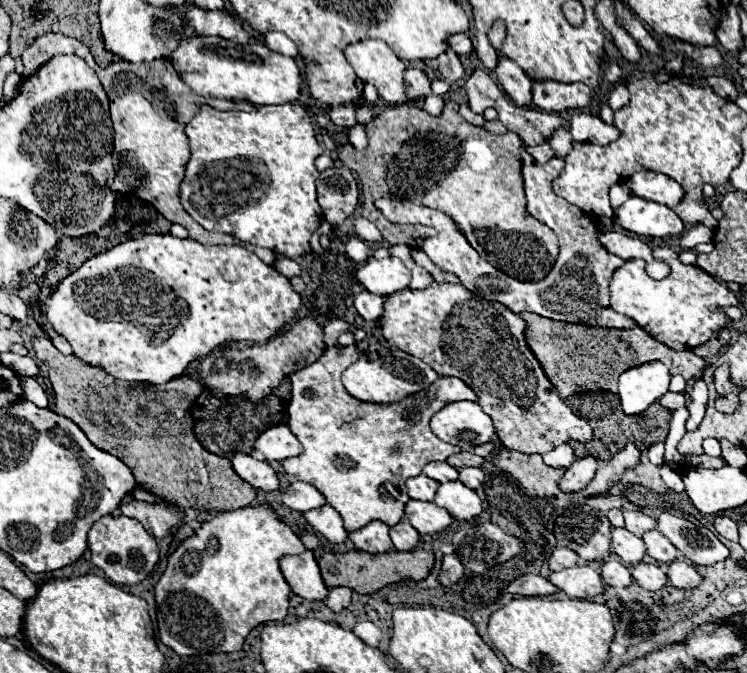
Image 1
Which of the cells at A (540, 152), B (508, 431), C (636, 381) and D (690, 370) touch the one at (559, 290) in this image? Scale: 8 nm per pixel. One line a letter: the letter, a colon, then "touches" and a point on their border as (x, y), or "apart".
A: touches (545, 162)
B: touches (487, 299)
C: apart
D: touches (576, 322)

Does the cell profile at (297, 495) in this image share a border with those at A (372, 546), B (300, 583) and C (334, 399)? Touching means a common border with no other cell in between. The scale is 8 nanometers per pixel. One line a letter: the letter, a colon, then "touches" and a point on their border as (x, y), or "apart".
A: apart
B: apart
C: touches (313, 487)

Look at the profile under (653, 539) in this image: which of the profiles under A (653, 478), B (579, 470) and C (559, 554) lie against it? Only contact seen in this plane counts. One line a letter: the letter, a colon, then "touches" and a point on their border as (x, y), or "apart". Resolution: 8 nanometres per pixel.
A: apart
B: apart
C: apart

